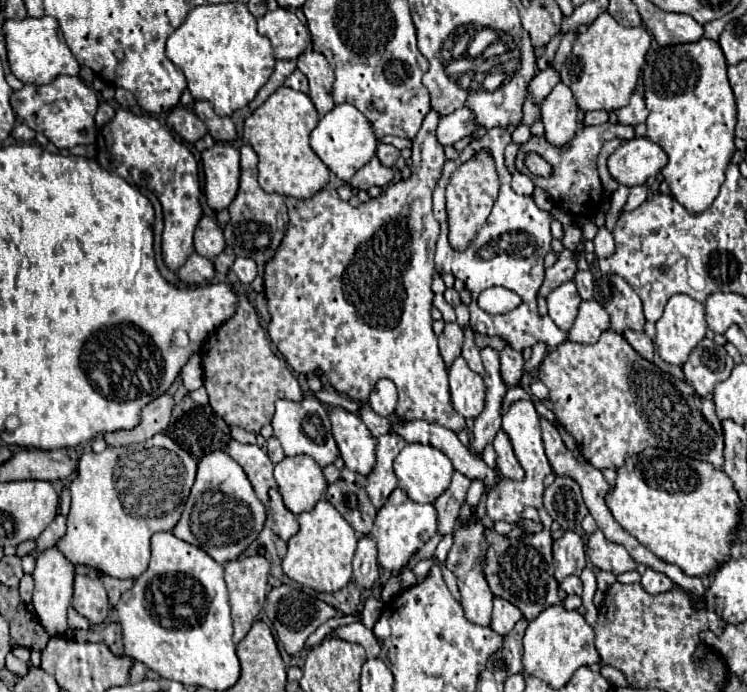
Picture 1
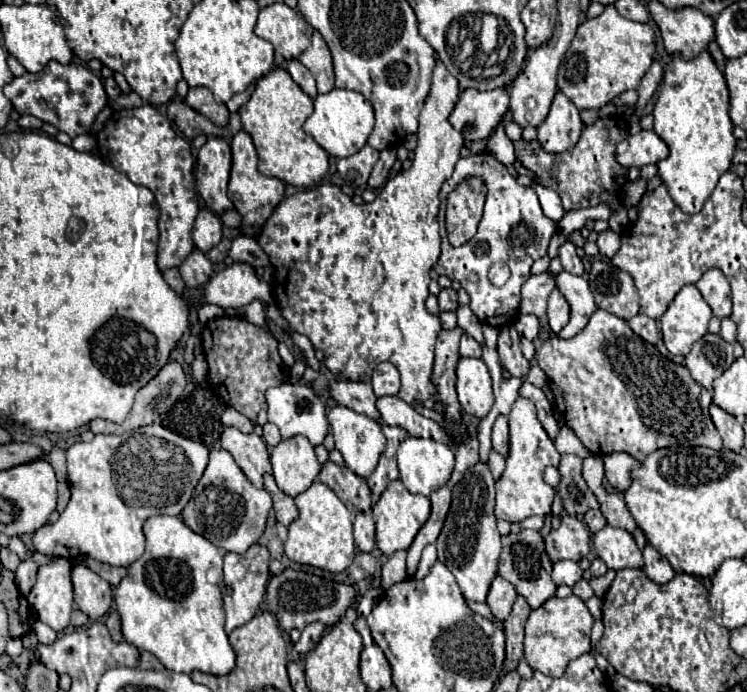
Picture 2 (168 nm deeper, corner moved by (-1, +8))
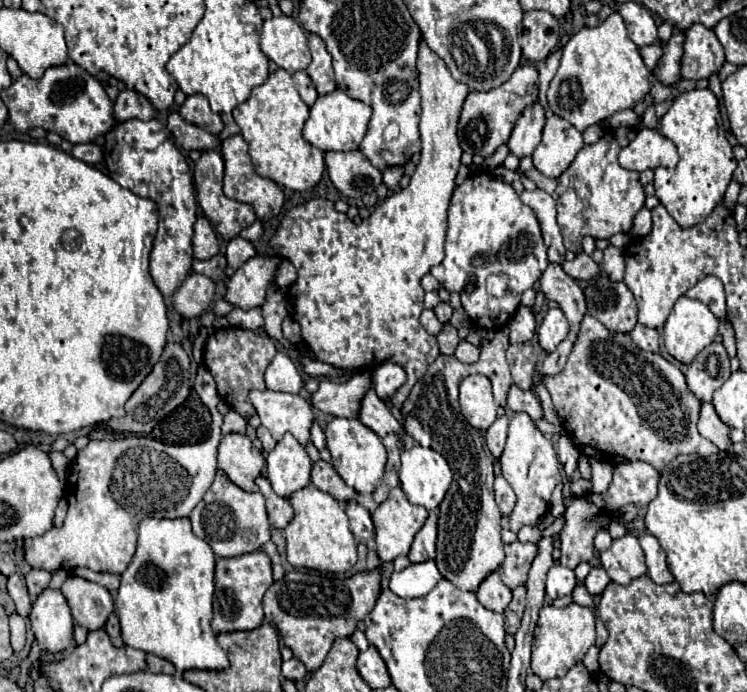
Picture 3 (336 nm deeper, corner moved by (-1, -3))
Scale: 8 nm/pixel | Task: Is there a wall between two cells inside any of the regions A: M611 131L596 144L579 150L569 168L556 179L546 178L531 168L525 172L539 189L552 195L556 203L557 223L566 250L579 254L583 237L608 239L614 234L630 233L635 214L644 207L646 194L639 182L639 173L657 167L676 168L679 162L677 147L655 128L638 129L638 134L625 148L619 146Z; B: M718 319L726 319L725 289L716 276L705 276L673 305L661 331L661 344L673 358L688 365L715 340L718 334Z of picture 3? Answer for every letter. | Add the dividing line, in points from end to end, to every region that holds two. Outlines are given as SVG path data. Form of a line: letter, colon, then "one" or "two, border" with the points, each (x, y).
A: two, border (622, 149), (617, 154), (618, 163), (626, 169), (639, 172)
B: two, border (683, 295), (702, 301), (718, 318)

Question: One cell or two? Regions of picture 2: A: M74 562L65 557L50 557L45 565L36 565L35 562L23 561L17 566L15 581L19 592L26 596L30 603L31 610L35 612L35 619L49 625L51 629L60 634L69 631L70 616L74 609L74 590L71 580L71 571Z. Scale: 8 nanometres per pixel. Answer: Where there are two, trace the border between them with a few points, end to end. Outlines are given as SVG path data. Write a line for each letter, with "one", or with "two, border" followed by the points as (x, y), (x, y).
A: two, border (39, 566), (35, 575), (35, 581), (27, 595)

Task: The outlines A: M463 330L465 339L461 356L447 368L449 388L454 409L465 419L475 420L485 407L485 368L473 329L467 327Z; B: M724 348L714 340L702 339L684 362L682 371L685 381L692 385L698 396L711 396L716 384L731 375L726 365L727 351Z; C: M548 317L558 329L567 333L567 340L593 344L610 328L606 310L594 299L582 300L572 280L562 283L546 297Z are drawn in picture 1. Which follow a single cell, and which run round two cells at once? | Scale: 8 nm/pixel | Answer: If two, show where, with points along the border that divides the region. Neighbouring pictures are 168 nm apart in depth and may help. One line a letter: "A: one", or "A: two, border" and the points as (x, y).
A: two, border (461, 355), (465, 362), (482, 376)
B: one
C: two, border (582, 300), (577, 307), (577, 315), (574, 318), (573, 324), (567, 333)

